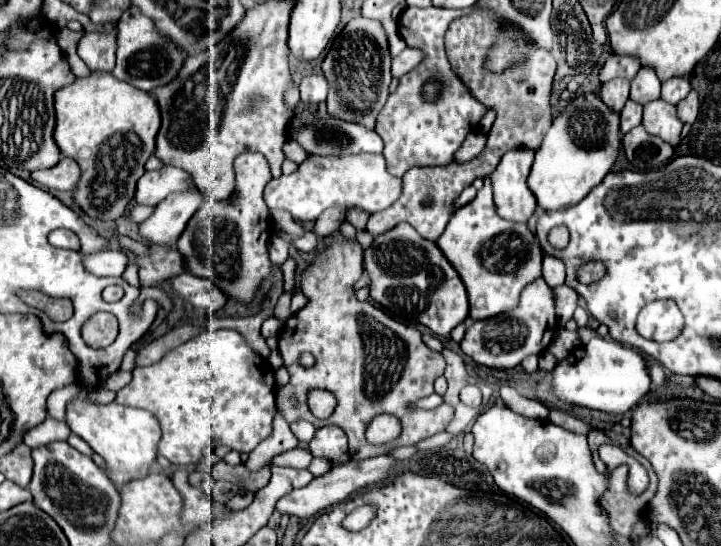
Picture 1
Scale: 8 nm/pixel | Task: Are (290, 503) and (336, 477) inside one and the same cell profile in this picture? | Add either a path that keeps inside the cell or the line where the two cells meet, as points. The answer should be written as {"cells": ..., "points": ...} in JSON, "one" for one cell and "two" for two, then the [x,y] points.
{"cells":"one","points":[[290,504],[306,509],[314,487]]}

